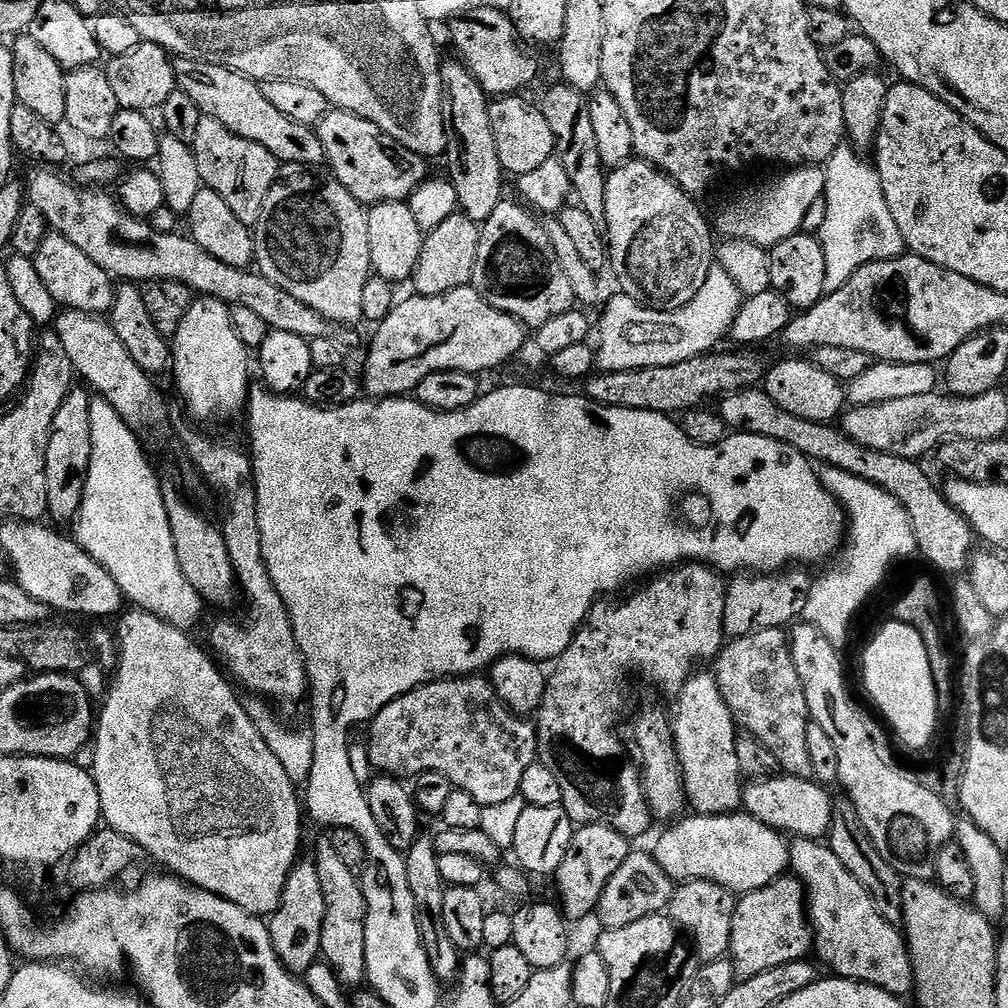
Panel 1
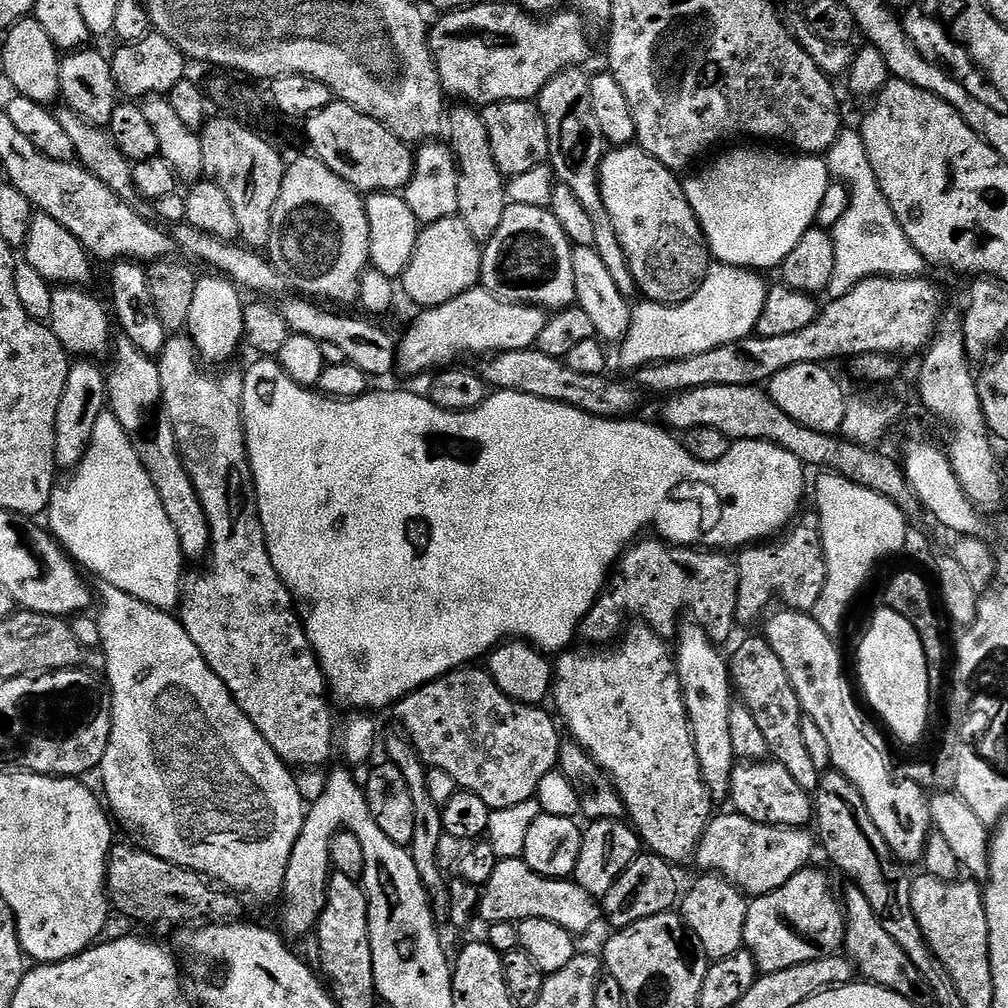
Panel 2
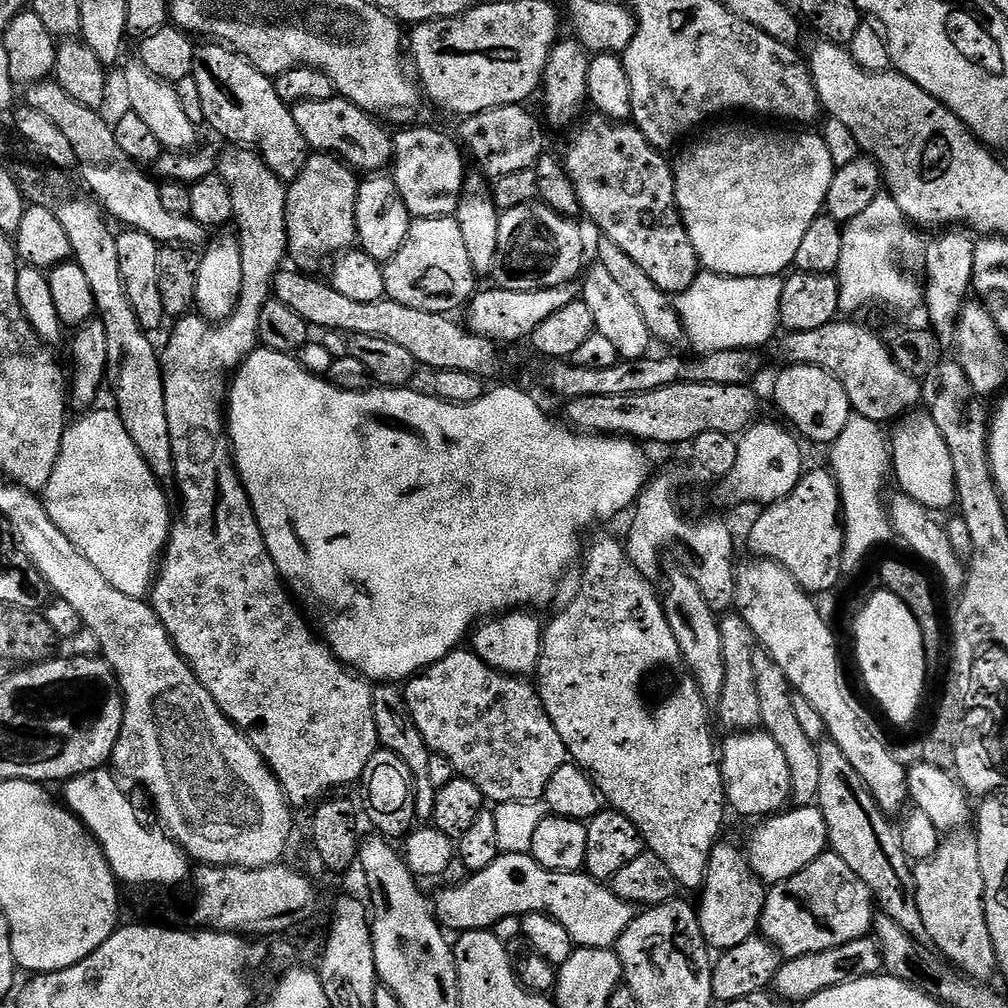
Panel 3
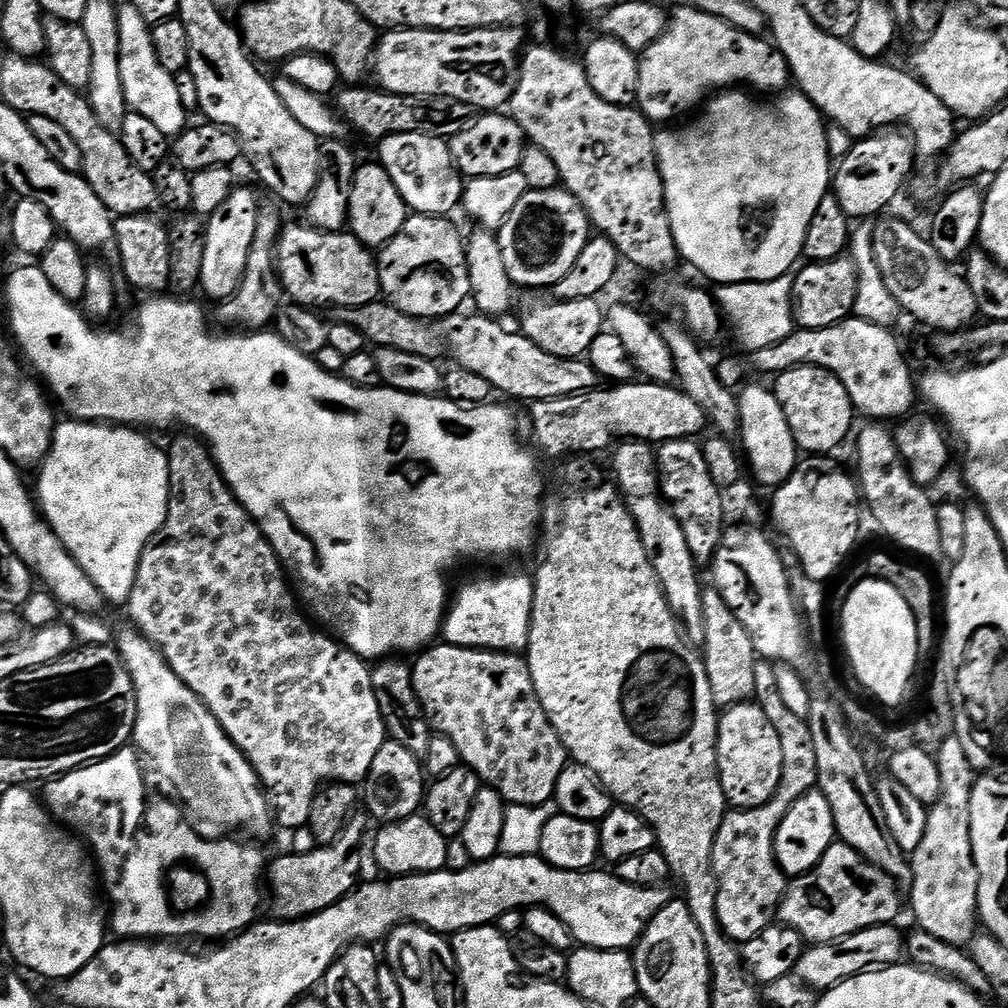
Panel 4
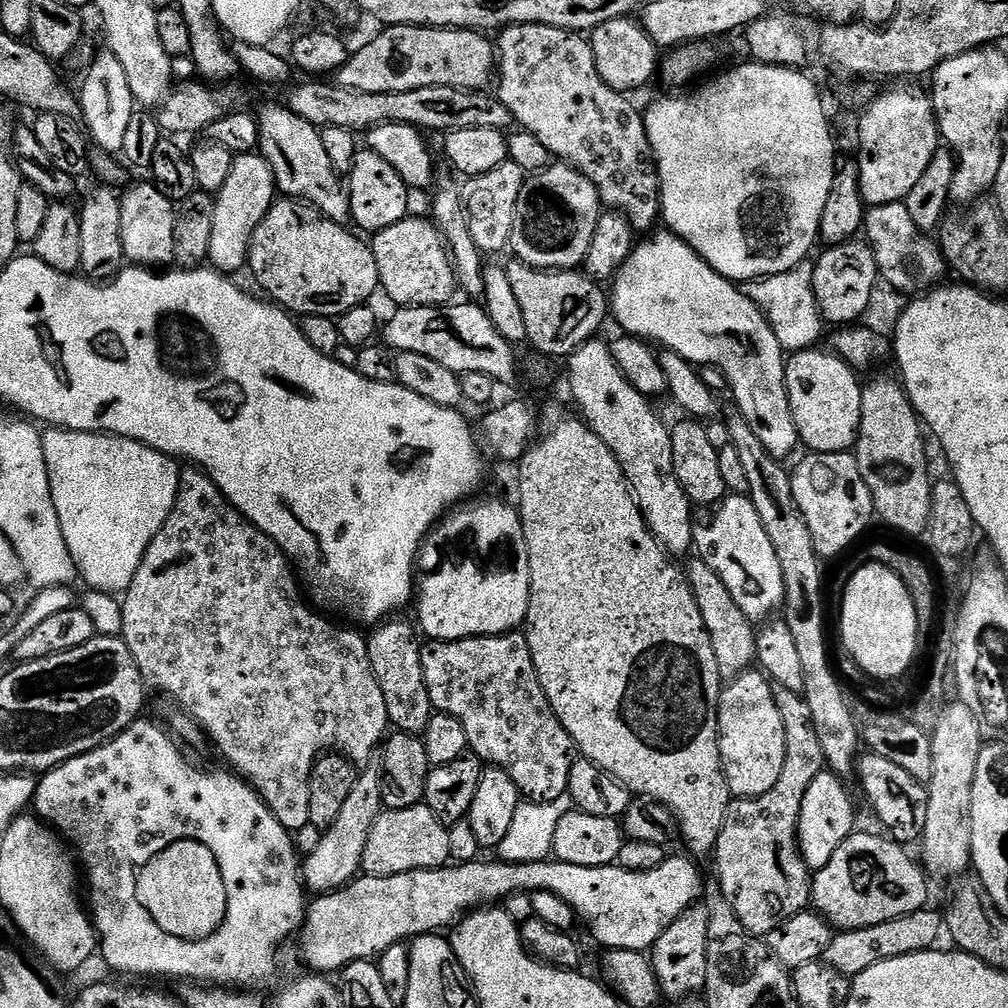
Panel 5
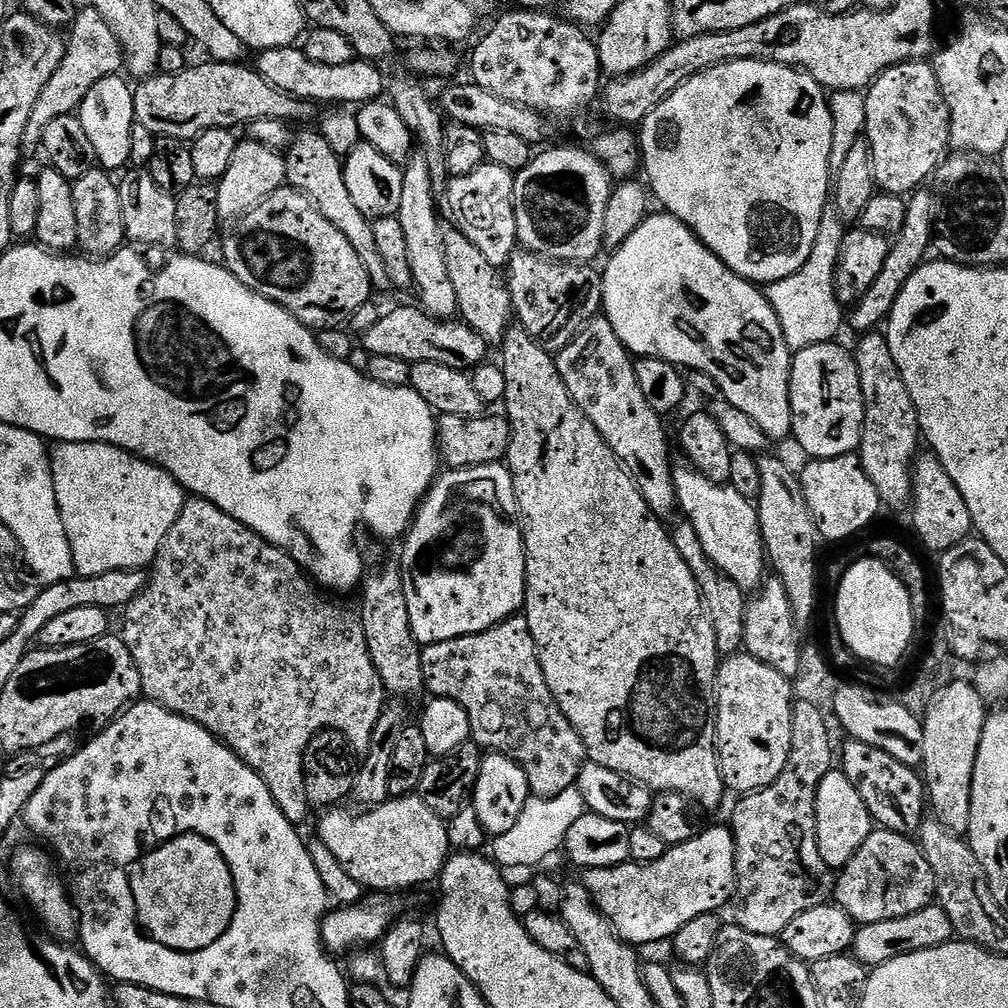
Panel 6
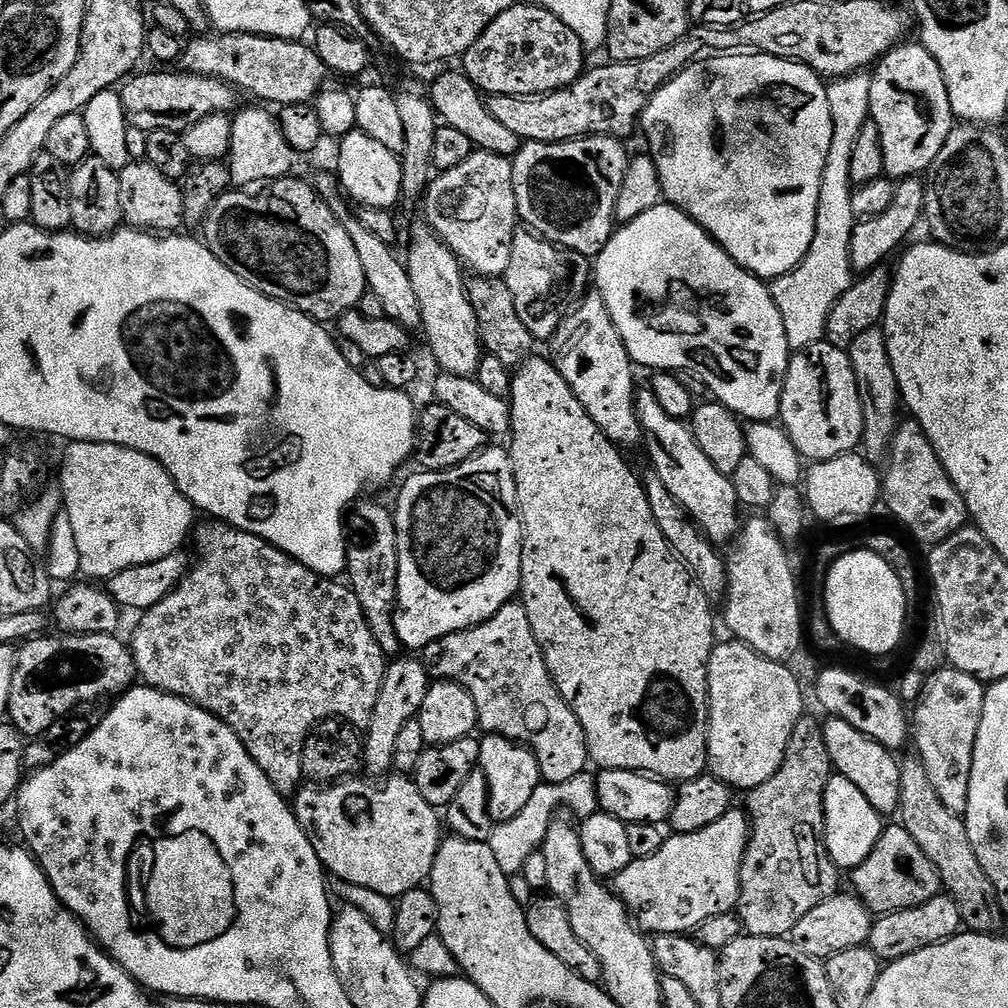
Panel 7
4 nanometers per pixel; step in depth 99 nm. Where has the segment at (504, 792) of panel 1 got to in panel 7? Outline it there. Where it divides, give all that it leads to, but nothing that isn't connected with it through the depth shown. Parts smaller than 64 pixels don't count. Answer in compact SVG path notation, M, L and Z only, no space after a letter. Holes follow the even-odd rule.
M513 602L502 606L502 610L498 610L498 614L486 622L426 646L422 649L422 663L433 681L454 682L466 689L470 698L474 698L474 706L478 706L478 728L481 733L504 736L529 748L540 763L541 781L561 784L570 782L570 778L575 776L585 775L584 767L589 767L590 757L582 722L578 722L574 710L562 698L558 686L548 673L538 638L534 638L534 630L530 630L530 614L526 614L523 603Z

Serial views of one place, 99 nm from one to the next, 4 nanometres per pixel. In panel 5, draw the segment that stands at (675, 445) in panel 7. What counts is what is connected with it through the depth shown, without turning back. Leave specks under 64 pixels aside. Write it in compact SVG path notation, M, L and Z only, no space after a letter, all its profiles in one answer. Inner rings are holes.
M725 495L713 512L709 524L697 523L692 529L695 551L726 582L726 590L748 620L767 621L771 612L781 611L784 602L782 566L778 554L774 554L774 542L770 542L770 534L766 534L766 526L762 526L762 518L758 518L758 510L748 496Z

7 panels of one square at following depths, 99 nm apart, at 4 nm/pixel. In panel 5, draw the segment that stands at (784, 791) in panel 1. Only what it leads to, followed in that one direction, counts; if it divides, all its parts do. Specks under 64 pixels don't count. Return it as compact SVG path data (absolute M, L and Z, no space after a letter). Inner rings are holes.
M749 670L720 693L720 761L733 797L761 796L774 790L774 782L782 778L782 766L786 762L786 730L782 730L782 714L778 714L772 690L773 685L763 671Z

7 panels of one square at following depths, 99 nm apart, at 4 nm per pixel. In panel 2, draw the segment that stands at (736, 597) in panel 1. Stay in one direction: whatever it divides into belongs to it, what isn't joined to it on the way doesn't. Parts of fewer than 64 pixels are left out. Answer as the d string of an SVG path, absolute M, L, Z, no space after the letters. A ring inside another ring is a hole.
M810 514L805 520L797 519L771 542L757 542L745 547L734 563L738 570L736 619L741 625L759 621L769 611L768 603L779 596L784 596L789 609L811 613L826 586L826 558L817 517Z

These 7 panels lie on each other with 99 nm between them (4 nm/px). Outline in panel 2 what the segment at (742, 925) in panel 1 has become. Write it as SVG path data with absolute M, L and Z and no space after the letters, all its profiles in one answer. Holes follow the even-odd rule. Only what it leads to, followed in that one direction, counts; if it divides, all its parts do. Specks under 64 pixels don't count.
M820 868L798 870L786 886L778 886L765 896L757 896L748 905L744 927L744 947L754 958L761 973L786 970L802 962L835 956L844 948L846 909L832 889L832 880Z

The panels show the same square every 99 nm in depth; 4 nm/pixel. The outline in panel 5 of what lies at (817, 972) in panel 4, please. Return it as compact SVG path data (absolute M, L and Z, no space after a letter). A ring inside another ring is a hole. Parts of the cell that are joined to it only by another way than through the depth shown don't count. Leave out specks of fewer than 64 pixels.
M931 910L906 914L902 918L894 918L894 922L882 922L882 926L866 926L858 930L837 931L823 963L829 964L843 976L853 977L862 974L862 970L870 970L870 966L878 966L878 962L890 958L902 958L915 952L927 952L937 947L936 939L942 936L942 916Z

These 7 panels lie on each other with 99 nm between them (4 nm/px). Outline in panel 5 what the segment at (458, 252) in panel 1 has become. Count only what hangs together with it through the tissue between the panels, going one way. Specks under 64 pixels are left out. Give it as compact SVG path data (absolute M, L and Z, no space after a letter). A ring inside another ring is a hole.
M415 214L386 226L371 237L374 262L378 262L380 288L400 308L442 308L457 299L456 271L448 255L440 229L431 219L419 220Z

